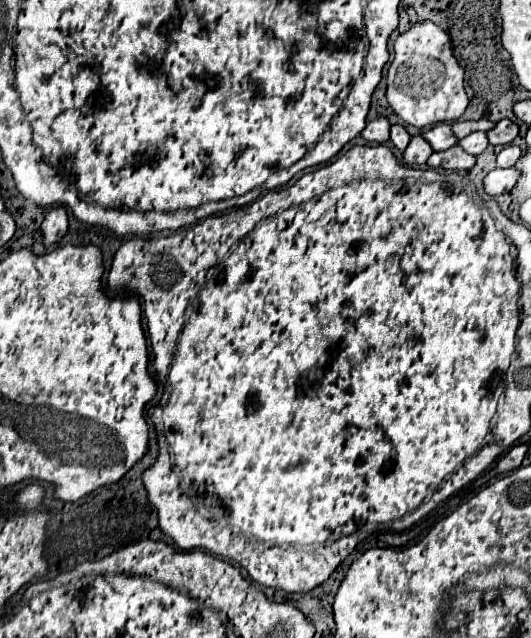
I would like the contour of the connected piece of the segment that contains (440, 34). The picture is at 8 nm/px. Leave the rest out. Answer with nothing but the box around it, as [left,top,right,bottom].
[387,20,467,128]

